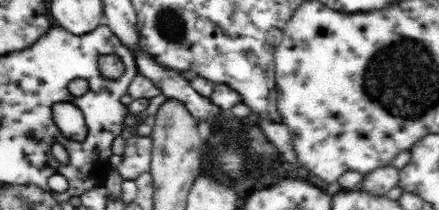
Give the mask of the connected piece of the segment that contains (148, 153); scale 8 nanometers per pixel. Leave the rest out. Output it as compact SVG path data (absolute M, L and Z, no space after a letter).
M137 134L126 138L117 171L126 180L136 180L151 169L153 142L151 135Z

